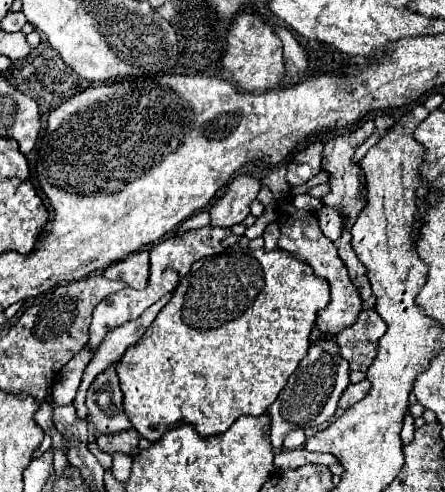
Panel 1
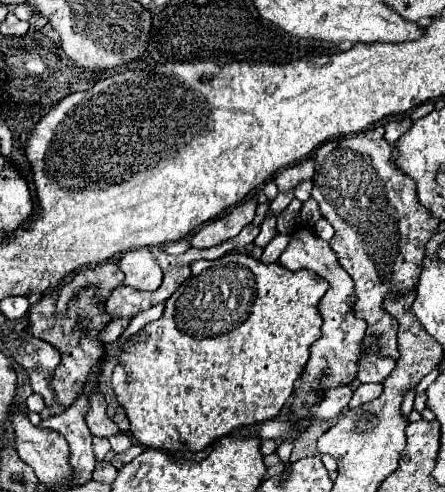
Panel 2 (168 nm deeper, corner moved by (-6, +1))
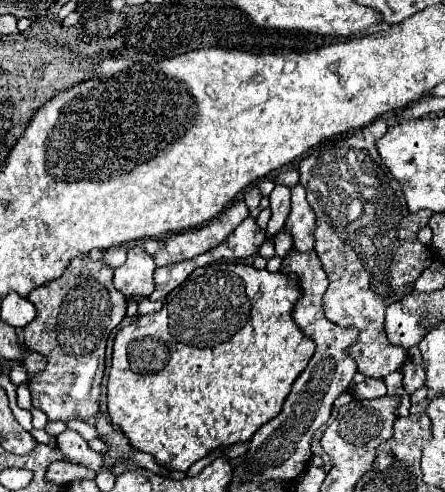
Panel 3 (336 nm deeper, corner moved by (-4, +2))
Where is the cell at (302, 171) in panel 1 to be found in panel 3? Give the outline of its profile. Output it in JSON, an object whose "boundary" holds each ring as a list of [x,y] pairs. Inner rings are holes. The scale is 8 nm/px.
{"boundary":[[[275,186],[275,190],[271,192],[269,196],[271,200],[271,220],[267,224],[267,230],[265,230],[265,236],[267,240],[273,240],[281,230],[283,230],[283,224],[289,216],[289,188],[287,186]]]}

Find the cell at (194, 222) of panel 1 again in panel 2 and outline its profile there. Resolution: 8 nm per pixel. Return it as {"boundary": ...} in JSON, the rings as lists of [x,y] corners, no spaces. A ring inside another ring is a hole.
{"boundary":[[[183,237],[181,241],[169,243],[169,245],[165,245],[165,247],[163,247],[163,251],[165,251],[165,253],[169,253],[169,255],[179,255],[179,253],[185,253],[185,251],[191,247],[189,239],[191,239],[191,237]]]}

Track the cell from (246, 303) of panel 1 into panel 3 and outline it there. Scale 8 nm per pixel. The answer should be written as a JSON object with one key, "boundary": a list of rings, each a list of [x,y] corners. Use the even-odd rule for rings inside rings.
{"boundary":[[[237,262],[211,264],[211,266],[197,268],[181,286],[177,286],[173,292],[169,292],[169,296],[163,300],[163,308],[159,312],[139,316],[135,322],[127,324],[125,328],[121,328],[117,332],[109,380],[107,380],[107,412],[111,416],[111,422],[123,430],[123,434],[129,438],[129,442],[133,442],[133,446],[137,446],[137,450],[151,454],[155,458],[155,462],[161,464],[163,468],[181,470],[181,472],[187,472],[193,462],[201,460],[203,456],[207,456],[209,452],[213,452],[217,448],[227,448],[227,446],[251,440],[251,436],[263,424],[267,424],[281,412],[281,406],[283,406],[287,394],[291,392],[295,378],[305,370],[307,362],[313,356],[313,350],[315,350],[313,342],[309,342],[309,338],[305,338],[297,330],[297,326],[291,318],[293,302],[299,296],[301,296],[301,290],[297,290],[295,274],[283,274],[283,272],[271,274],[267,270],[257,270],[253,266],[245,266],[245,264],[237,264]]]}

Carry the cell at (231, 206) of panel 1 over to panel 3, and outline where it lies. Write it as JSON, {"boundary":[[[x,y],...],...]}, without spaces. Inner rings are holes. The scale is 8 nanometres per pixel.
{"boundary":[[[237,200],[205,226],[189,232],[179,232],[161,240],[161,248],[153,254],[153,260],[157,266],[167,266],[171,262],[195,258],[221,244],[247,216],[249,208],[243,200]]]}

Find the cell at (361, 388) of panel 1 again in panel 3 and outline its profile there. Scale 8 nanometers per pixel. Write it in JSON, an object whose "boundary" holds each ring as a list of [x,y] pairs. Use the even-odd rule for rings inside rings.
{"boundary":[[[367,378],[365,382],[355,384],[353,388],[355,388],[357,398],[369,398],[369,400],[373,400],[373,398],[385,396],[385,382],[383,382],[383,378]]]}

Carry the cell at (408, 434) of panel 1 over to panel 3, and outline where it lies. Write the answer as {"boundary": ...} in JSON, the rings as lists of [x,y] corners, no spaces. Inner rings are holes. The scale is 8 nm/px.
{"boundary":[[[408,361],[404,364],[402,374],[403,387],[409,396],[411,396],[415,390],[424,386],[426,378],[425,371],[413,362]]]}

